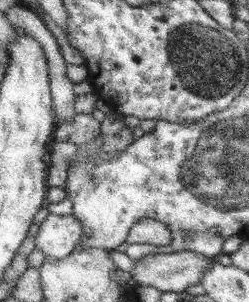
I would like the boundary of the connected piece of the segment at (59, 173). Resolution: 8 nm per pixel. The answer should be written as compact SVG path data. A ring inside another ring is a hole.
M54 140L51 143L53 152L52 156L49 157L50 175L47 178L48 187L66 188L65 184L69 179L70 158L77 156L79 148L81 148L81 145L73 142Z

